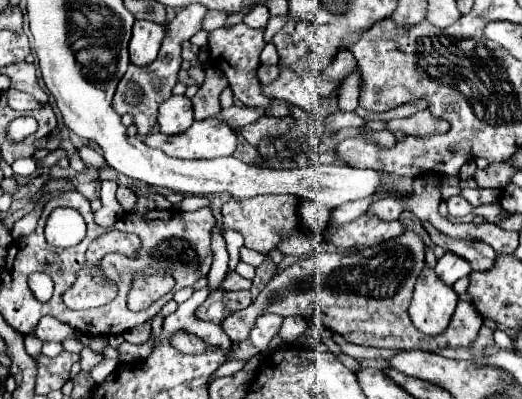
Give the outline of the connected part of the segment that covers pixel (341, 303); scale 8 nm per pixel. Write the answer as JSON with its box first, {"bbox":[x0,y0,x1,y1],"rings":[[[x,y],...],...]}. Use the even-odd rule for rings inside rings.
{"bbox":[223,231,483,351],"rings":[[[405,231],[385,243],[367,247],[353,253],[317,253],[301,259],[291,267],[279,271],[261,291],[255,303],[239,313],[231,313],[223,323],[223,331],[233,343],[249,337],[255,319],[269,311],[281,317],[299,315],[313,319],[313,323],[327,325],[333,333],[343,335],[347,341],[365,347],[385,349],[427,349],[435,351],[441,347],[469,347],[477,337],[483,317],[471,303],[459,303],[451,319],[451,327],[437,337],[415,331],[407,307],[413,297],[413,287],[419,273],[425,267],[425,243],[419,235]]]}

